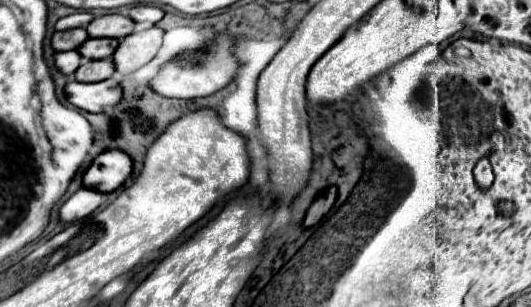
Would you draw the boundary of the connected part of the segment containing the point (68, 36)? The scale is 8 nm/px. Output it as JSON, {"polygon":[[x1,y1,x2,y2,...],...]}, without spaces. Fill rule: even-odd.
{"polygon":[[81,27,69,31,57,31,51,37,51,47,55,51,69,51,69,49,77,49,85,39,87,39,87,31]]}

